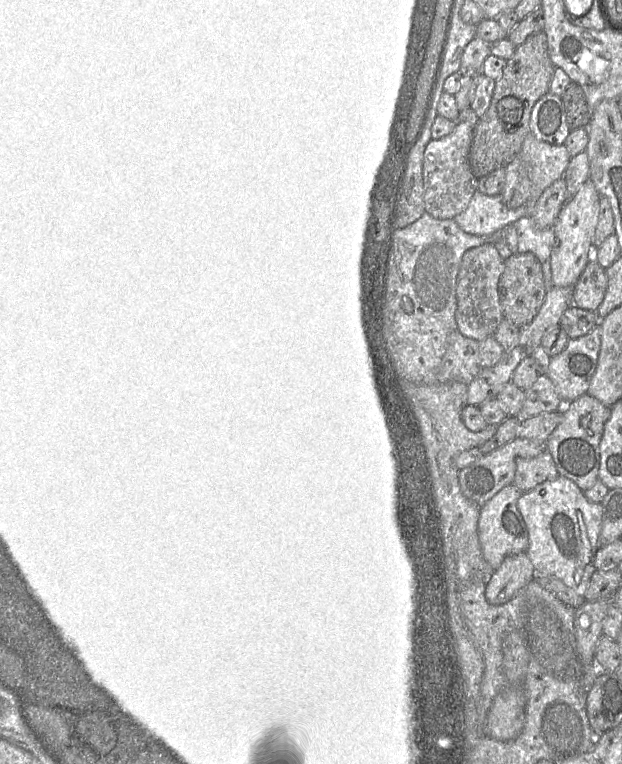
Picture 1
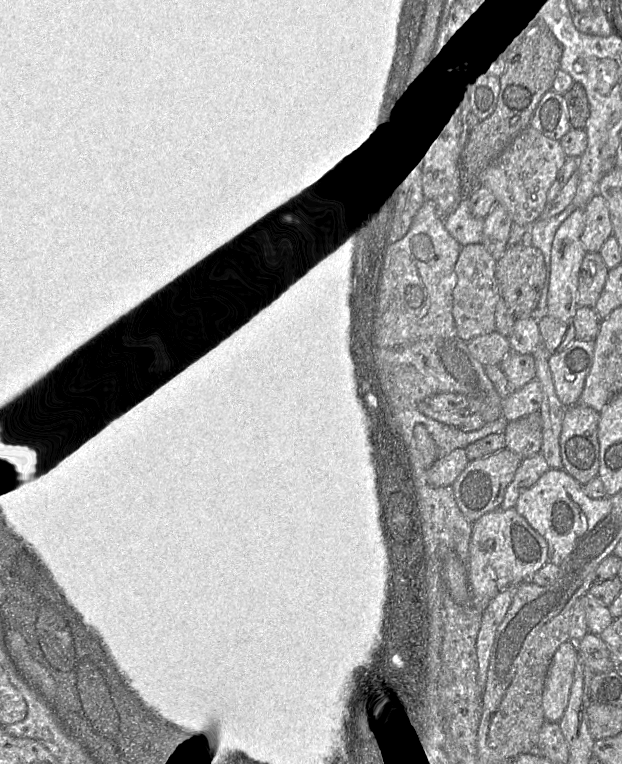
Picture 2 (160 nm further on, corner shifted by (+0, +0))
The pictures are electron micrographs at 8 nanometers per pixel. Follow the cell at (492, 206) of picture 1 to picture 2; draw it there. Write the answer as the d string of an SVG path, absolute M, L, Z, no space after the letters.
M462 197L454 211L444 217L444 225L450 235L465 246L482 241L483 220L471 212L468 197Z

